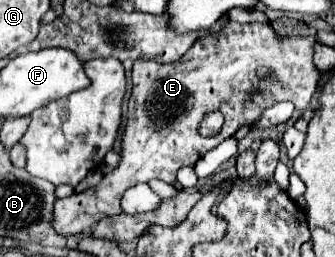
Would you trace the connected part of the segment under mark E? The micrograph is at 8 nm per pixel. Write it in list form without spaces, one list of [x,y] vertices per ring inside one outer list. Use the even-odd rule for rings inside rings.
[[[229,21],[221,31],[203,35],[193,43],[189,53],[181,57],[175,63],[159,65],[155,61],[135,61],[133,65],[133,93],[129,99],[129,113],[127,113],[127,125],[123,133],[123,151],[121,151],[121,163],[115,171],[107,173],[103,181],[97,187],[91,187],[79,195],[71,195],[65,199],[57,199],[53,207],[53,219],[51,225],[55,233],[59,235],[77,235],[77,233],[89,233],[91,227],[109,215],[119,215],[123,213],[121,209],[121,197],[123,193],[137,185],[137,183],[147,183],[149,179],[157,177],[165,183],[175,181],[175,173],[183,165],[195,165],[207,151],[217,147],[221,141],[227,137],[233,137],[235,131],[243,125],[251,125],[261,113],[279,103],[279,101],[291,101],[297,111],[303,111],[319,83],[319,69],[313,65],[313,43],[315,37],[287,37],[279,39],[277,33],[269,23],[233,23]],[[257,67],[267,67],[269,75],[259,77]],[[219,109],[225,117],[225,125],[217,137],[211,139],[195,139],[197,127],[201,119],[213,111]]]

